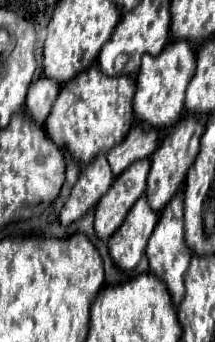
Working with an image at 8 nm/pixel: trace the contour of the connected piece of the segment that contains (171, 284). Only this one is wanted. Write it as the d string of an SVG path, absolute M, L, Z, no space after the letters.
M178 191L174 195L174 199L166 205L166 209L160 213L158 225L156 225L156 229L148 241L148 247L146 247L146 255L150 261L150 273L154 277L158 277L168 287L172 303L174 303L174 307L178 307L184 293L186 293L184 273L186 273L190 257L192 257L192 253L184 241L184 195L182 195L182 191Z

